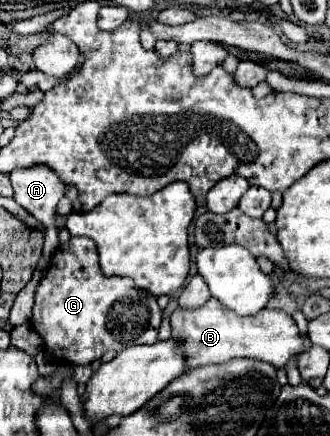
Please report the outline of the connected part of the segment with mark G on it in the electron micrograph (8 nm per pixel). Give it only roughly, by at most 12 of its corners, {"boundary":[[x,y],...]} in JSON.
{"boundary":[[70,236],[32,326],[56,362],[154,344],[156,296]]}

